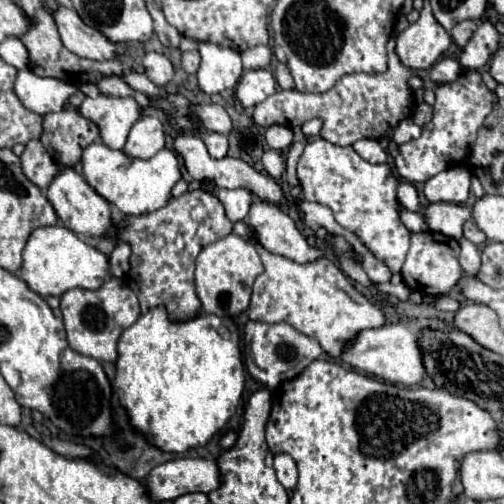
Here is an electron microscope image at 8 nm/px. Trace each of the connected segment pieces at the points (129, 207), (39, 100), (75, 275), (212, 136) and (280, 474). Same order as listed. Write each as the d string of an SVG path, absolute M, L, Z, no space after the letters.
M100 141L84 149L82 173L88 185L106 201L114 203L124 215L144 215L162 209L172 199L172 187L182 179L178 157L170 149L162 149L150 159L136 159L124 151L108 149Z
M24 69L16 77L14 91L26 109L46 115L52 111L62 111L68 97L74 95L78 87L52 77L38 77L30 69Z
M62 225L34 229L34 233L28 237L28 243L22 251L22 259L24 261L18 271L20 279L26 281L26 285L42 297L48 297L48 295L60 297L62 293L74 287L98 289L108 275L106 255L86 245L76 233L72 233Z
M206 131L200 137L206 143L210 157L214 157L214 159L226 157L226 153L228 153L228 137L226 135L220 135L220 133L214 133L214 131Z
M276 455L274 457L274 471L278 481L286 487L286 489L294 489L294 485L298 483L298 469L296 463L290 455Z

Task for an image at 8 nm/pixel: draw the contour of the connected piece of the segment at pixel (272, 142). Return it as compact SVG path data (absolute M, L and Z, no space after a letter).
M272 125L266 129L266 141L272 149L286 149L292 145L292 131L282 125Z

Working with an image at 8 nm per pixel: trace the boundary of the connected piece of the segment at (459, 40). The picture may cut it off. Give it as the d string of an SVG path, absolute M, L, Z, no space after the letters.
M460 21L460 23L452 29L450 35L452 35L452 39L454 39L456 45L464 47L476 29L478 29L478 23L476 23L476 21Z

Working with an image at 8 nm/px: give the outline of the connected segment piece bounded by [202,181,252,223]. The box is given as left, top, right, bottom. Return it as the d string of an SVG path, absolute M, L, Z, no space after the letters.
M204 181L202 183L202 189L206 191L212 191L220 197L220 201L224 203L226 207L226 215L232 223L236 221L242 221L252 205L252 193L246 191L246 189L234 189L234 191L228 191L228 189L220 189L214 185L214 181Z

